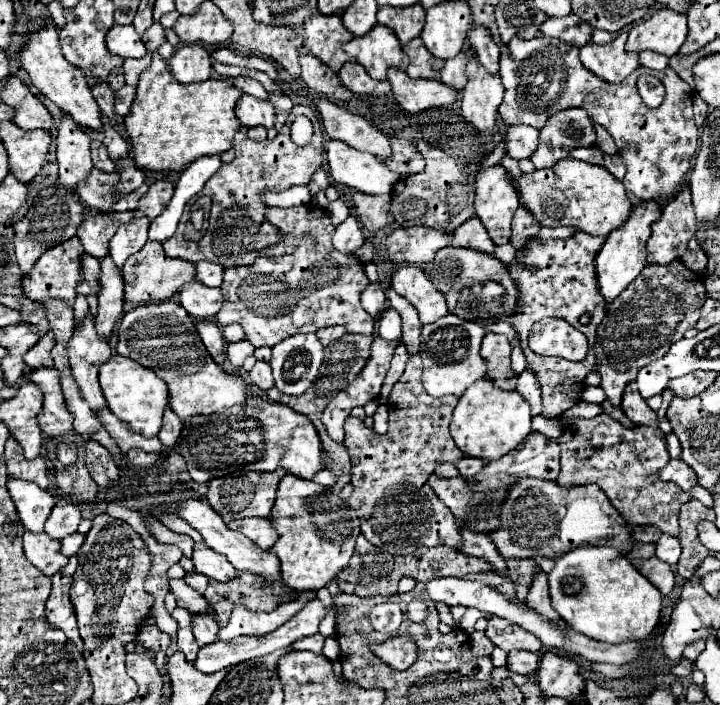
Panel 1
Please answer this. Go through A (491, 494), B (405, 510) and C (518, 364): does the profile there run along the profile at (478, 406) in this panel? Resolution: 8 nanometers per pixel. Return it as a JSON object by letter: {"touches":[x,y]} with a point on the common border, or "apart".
{"A":{"touches":[501,457]},"B":{"touches":[450,432]},"C":"apart"}

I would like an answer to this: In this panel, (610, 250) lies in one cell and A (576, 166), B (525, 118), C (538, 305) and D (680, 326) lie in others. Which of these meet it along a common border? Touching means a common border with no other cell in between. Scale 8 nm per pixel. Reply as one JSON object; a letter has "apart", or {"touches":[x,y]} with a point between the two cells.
{"A":{"touches":[621,224]},"B":{"touches":[653,199]},"C":{"touches":[596,274]},"D":{"touches":[628,284]}}

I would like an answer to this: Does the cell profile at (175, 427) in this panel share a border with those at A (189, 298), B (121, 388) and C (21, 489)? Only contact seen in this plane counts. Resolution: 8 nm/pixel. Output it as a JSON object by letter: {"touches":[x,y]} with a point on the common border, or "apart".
{"A":"apart","B":{"touches":[162,421]},"C":"apart"}

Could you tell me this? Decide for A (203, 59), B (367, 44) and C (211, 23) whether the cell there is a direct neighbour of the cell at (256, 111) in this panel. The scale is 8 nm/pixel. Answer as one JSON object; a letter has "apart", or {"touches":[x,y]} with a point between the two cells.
{"A":"apart","B":"apart","C":"apart"}

